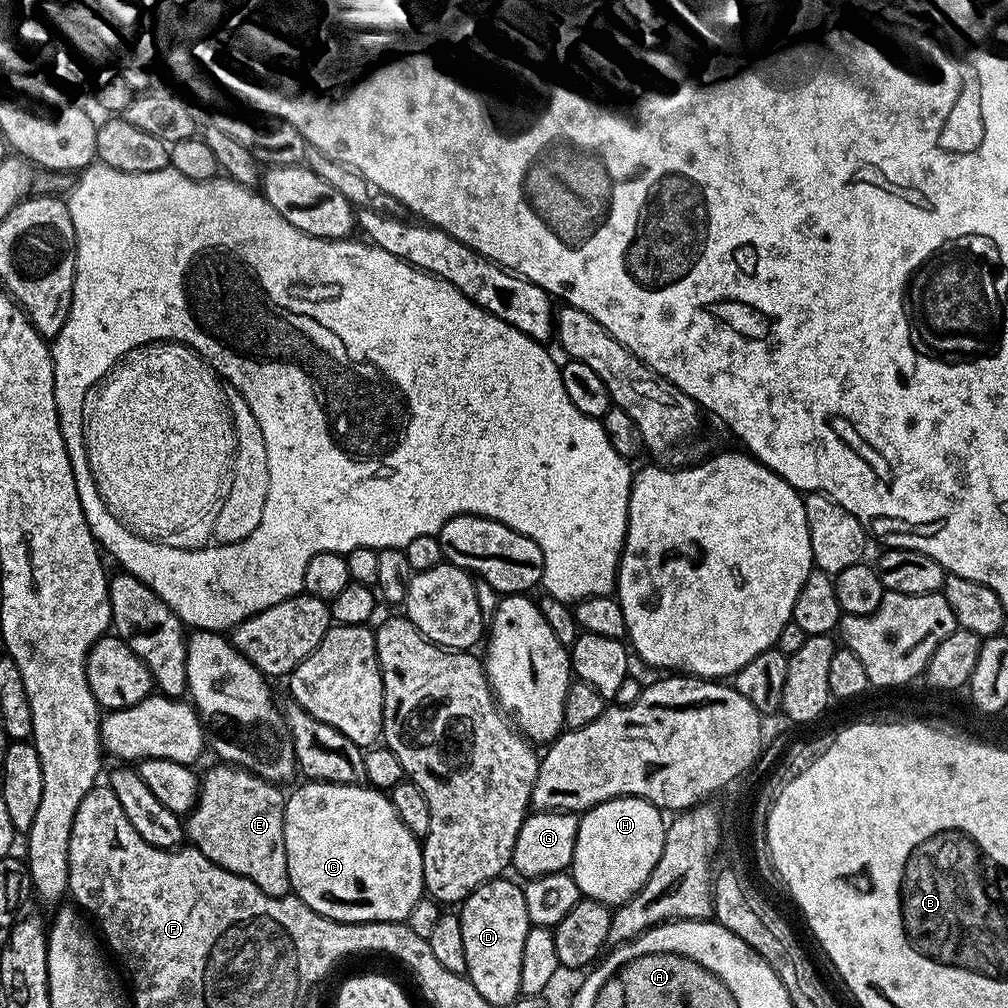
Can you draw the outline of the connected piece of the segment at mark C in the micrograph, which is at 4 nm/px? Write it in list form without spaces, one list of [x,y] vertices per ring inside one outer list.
[[[314,780],[311,782],[301,783],[301,788],[296,788],[291,793],[287,793],[284,802],[284,841],[286,842],[286,870],[290,874],[290,889],[296,897],[306,906],[310,906],[310,910],[314,910],[318,914],[322,914],[331,920],[337,920],[343,924],[365,924],[366,922],[390,922],[391,920],[407,921],[410,910],[414,910],[414,906],[425,895],[424,891],[424,871],[422,870],[422,854],[424,853],[421,841],[414,834],[410,834],[410,830],[406,830],[406,826],[402,822],[402,818],[398,818],[398,810],[394,810],[391,795],[385,794],[381,789],[363,784],[331,784],[325,780]]]

